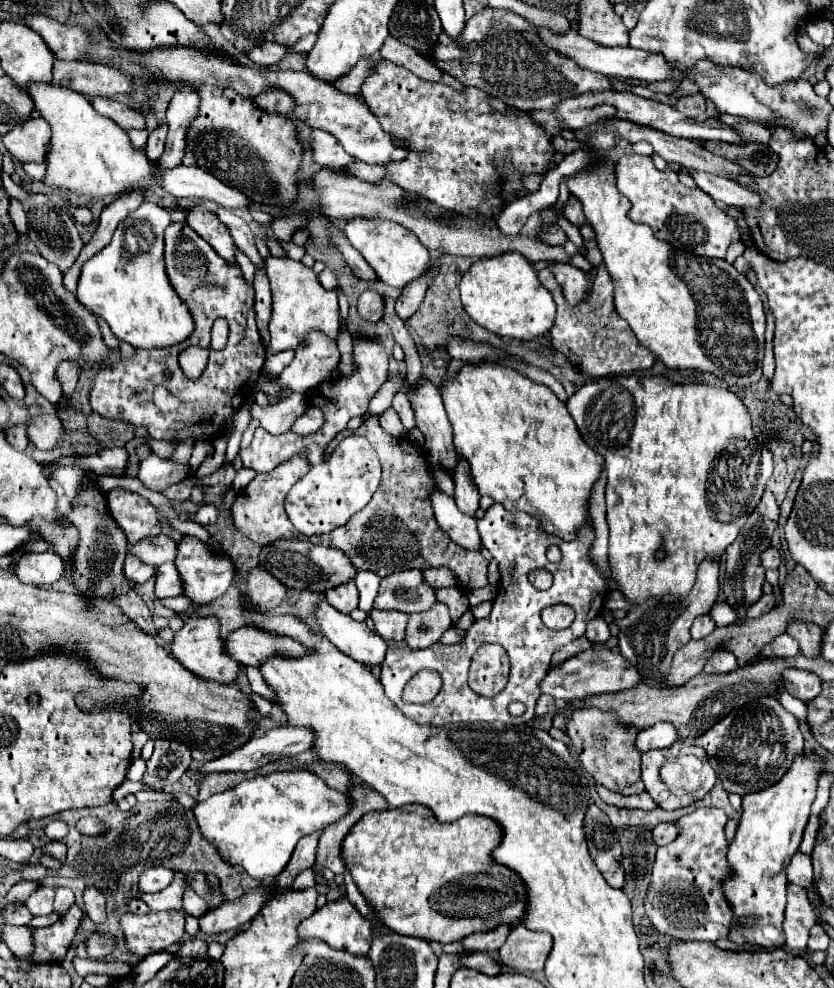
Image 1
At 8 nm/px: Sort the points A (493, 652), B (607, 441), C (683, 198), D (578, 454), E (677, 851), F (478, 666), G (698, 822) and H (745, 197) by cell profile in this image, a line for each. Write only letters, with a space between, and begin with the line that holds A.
A F
B
C
D
E G
H

